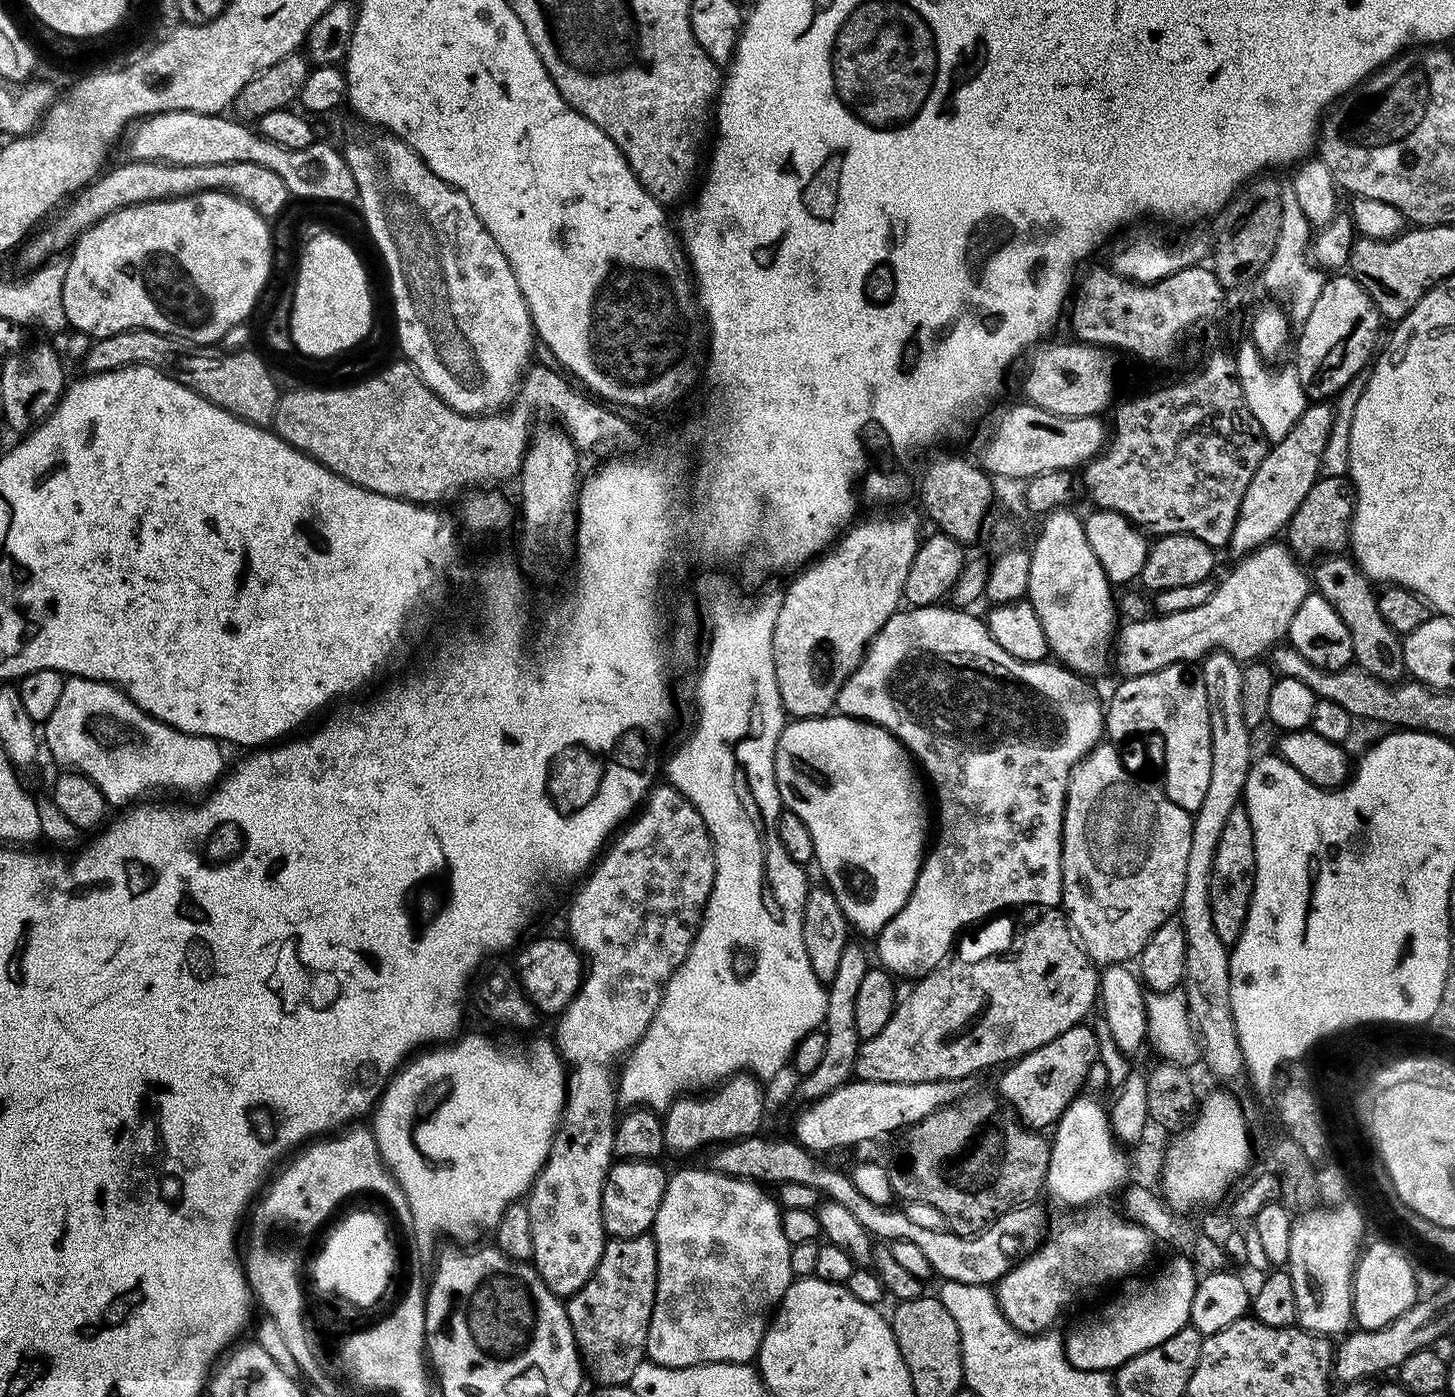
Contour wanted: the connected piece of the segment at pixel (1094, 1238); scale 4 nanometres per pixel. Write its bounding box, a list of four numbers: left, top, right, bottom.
[994,1208,1154,1334]

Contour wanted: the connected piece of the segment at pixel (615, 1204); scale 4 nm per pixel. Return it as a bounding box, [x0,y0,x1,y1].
[602,1160,669,1239]

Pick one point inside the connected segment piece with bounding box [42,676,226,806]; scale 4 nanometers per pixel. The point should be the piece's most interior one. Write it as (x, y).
(97, 724)

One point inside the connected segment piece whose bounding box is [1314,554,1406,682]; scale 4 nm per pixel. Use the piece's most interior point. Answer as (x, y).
(1376, 647)

